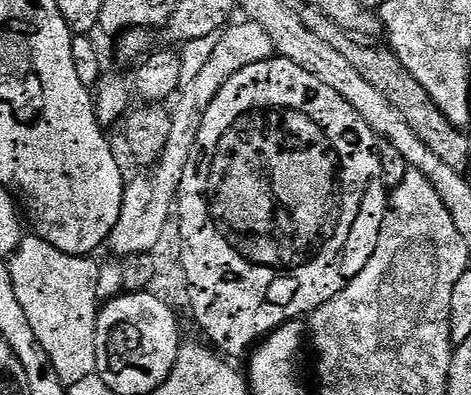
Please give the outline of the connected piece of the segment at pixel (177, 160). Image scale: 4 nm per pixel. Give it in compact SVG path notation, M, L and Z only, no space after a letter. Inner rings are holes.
M243 19L242 24L231 23L220 35L219 41L208 62L200 69L190 85L183 87L180 92L178 105L172 108L172 118L180 118L180 122L172 119L172 134L168 134L168 146L164 146L164 154L159 158L153 169L158 176L156 182L156 194L177 193L182 182L182 176L186 169L186 163L190 160L190 154L194 151L194 143L200 134L200 126L204 122L204 114L208 114L208 106L212 106L214 99L220 94L220 90L228 82L228 78L235 76L244 70L244 66L252 66L256 62L264 62L275 55L272 38L256 22Z

